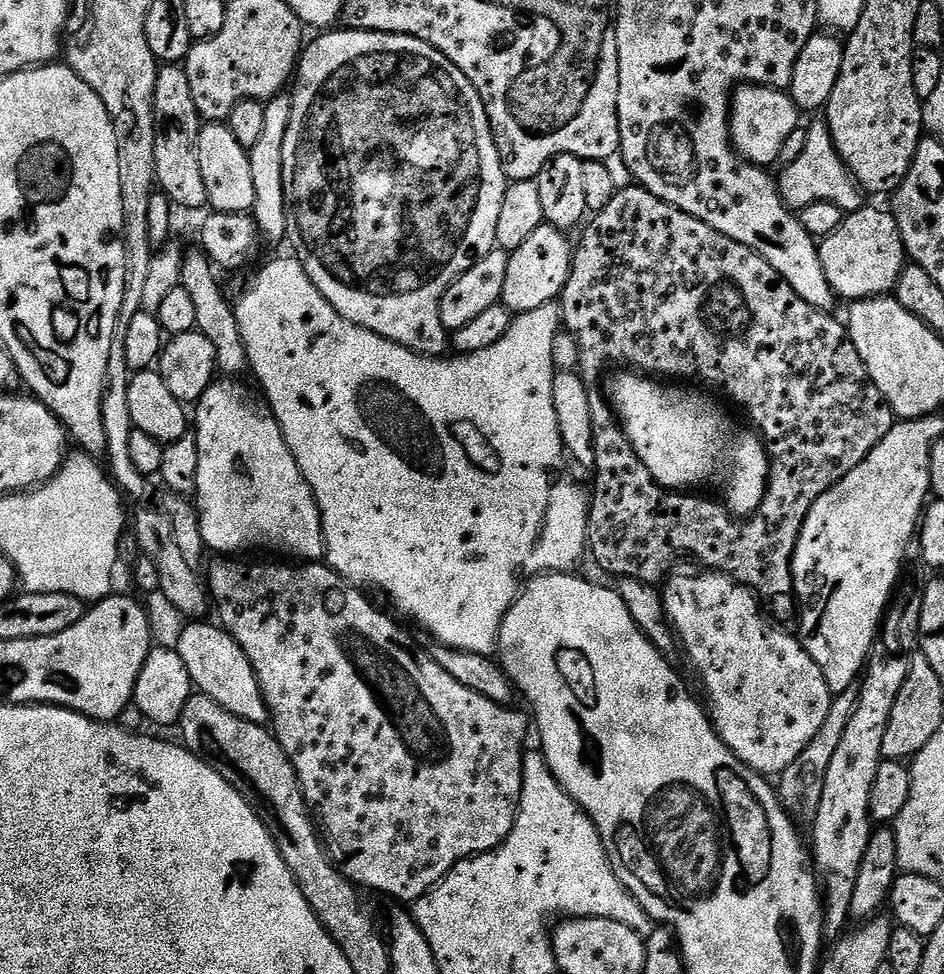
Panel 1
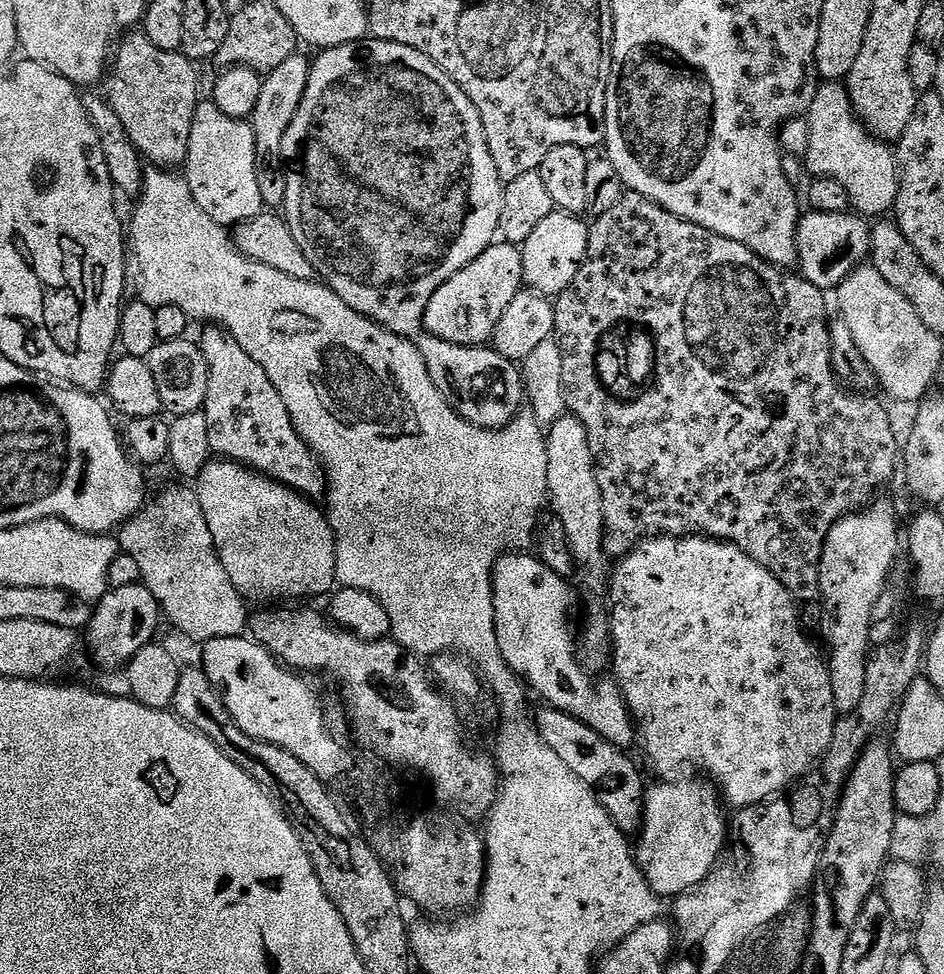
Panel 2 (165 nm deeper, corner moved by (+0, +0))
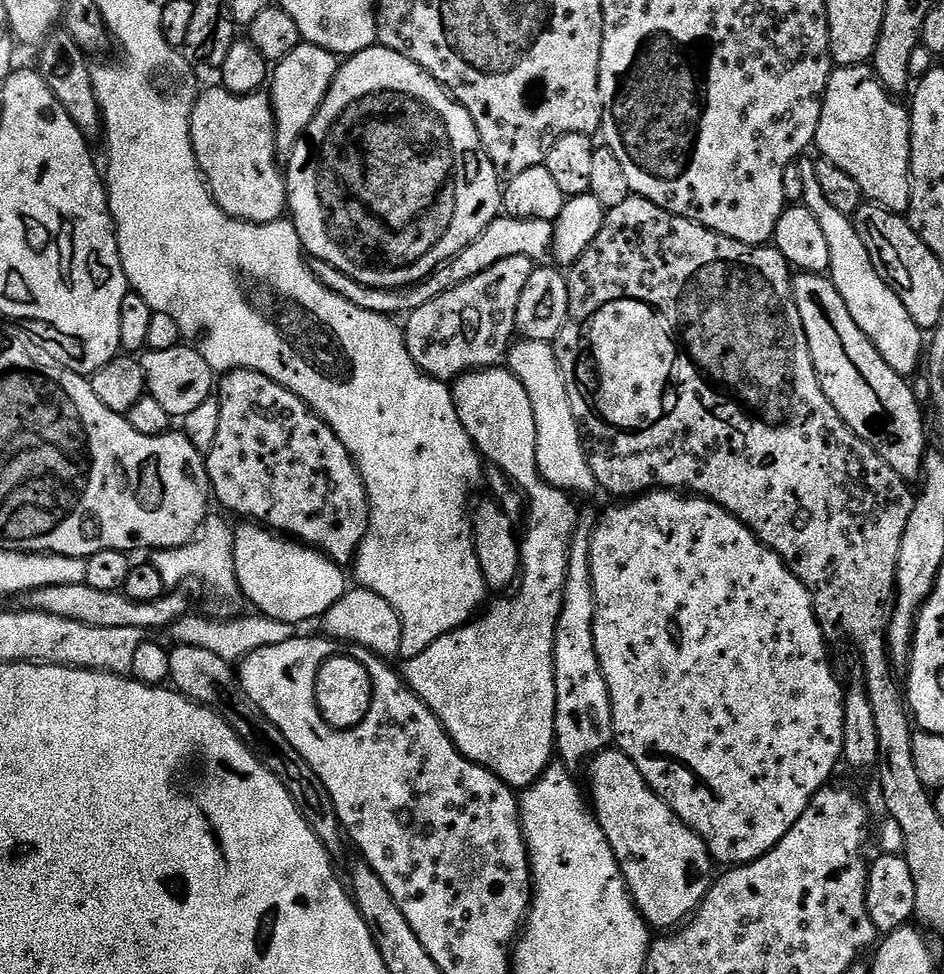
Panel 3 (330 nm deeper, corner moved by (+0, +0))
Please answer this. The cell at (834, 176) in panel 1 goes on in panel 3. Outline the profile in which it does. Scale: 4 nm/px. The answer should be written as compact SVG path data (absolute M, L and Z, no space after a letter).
M867 63L845 64L843 66L833 67L832 74L828 77L826 94L822 100L822 114L818 118L818 130L816 131L814 148L815 151L820 151L819 155L823 159L834 162L840 170L846 170L850 174L850 178L854 178L854 182L858 182L858 190L865 201L880 204L892 212L904 214L907 213L908 207L910 206L910 190L912 189L912 175L910 174L910 112L905 105L903 108L896 100L899 99L893 93L889 92L879 77L876 76L875 68L869 66Z

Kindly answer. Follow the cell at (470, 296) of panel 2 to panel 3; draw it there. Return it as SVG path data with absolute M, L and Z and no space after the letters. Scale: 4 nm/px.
M525 256L502 258L490 270L482 270L478 278L446 290L434 302L411 312L408 325L402 328L410 358L425 374L445 382L455 381L465 372L499 365L517 335L518 298L530 282L533 267L534 261Z

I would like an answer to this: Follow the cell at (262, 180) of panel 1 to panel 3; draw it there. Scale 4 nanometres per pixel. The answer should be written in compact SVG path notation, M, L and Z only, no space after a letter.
M301 42L294 50L290 50L290 54L286 54L286 58L275 61L270 72L270 95L272 113L276 119L277 145L295 146L304 139L340 66L341 61L330 50L307 42Z

